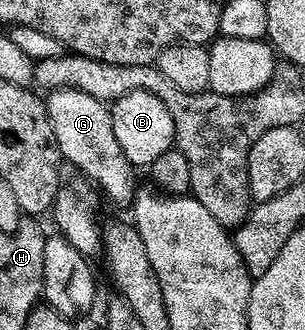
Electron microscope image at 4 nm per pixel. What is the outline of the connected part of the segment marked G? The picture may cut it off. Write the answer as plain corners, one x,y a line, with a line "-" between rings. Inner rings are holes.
55,89
45,98
46,114
52,123
52,131
56,135
59,154
64,155
87,177
95,181
106,192
106,197
114,205
133,206
134,194
139,192
140,185
134,178
136,166
120,151
120,143
116,143
116,134
112,131
112,115
107,102
100,99
92,99
92,95
84,95
84,91
72,91
71,89

